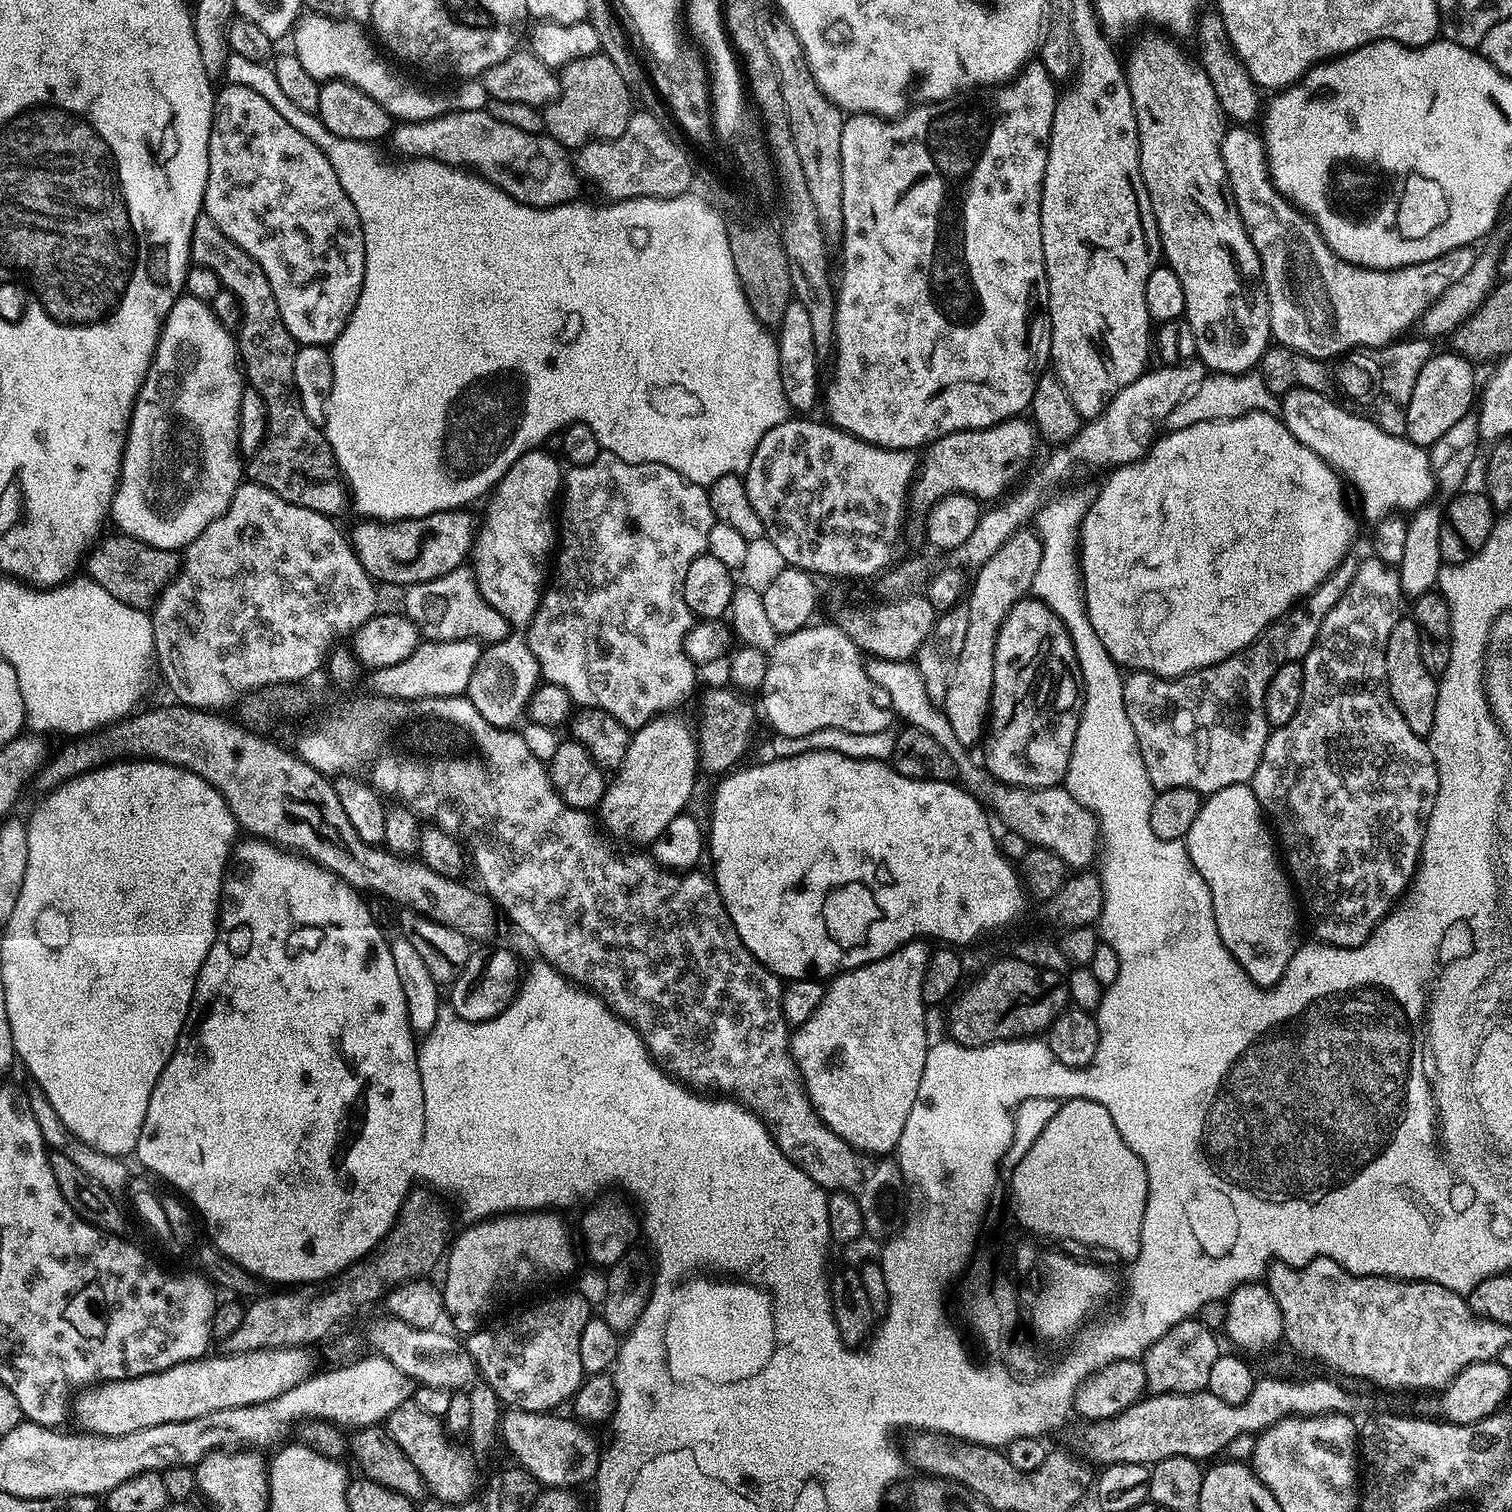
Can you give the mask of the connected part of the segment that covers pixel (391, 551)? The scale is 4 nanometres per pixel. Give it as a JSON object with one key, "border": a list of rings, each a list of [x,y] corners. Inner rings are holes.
{"border":[[[451,508],[448,512],[435,512],[420,520],[400,520],[397,522],[365,521],[364,525],[352,536],[352,545],[356,555],[364,563],[365,568],[377,581],[385,580],[388,584],[421,584],[434,578],[442,578],[442,574],[450,574],[450,570],[461,567],[464,560],[473,555],[476,537],[478,535],[478,520],[464,508]]]}

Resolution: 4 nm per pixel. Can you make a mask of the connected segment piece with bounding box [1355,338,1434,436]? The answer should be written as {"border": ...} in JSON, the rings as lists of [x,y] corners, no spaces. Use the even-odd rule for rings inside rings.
{"border":[[[1400,338],[1384,345],[1384,364],[1376,364],[1372,368],[1372,384],[1368,384],[1368,392],[1360,396],[1360,405],[1355,409],[1359,415],[1386,430],[1386,434],[1404,436],[1406,433],[1406,410],[1410,406],[1410,394],[1414,394],[1414,382],[1418,382],[1418,374],[1422,374],[1422,366],[1434,354],[1433,341],[1408,340]]]}

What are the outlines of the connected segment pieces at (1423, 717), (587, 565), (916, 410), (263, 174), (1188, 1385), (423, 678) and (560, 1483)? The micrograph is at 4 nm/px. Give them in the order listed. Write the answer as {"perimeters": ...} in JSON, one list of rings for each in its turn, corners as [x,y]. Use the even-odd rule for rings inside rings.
{"perimeters":[[[[1401,618],[1398,622],[1394,622],[1394,630],[1390,630],[1390,638],[1386,638],[1386,678],[1390,698],[1394,698],[1394,706],[1398,706],[1398,714],[1406,718],[1414,734],[1427,738],[1434,726],[1440,686],[1434,673],[1426,670],[1426,662],[1422,662],[1420,631],[1415,620],[1411,618]]],[[[601,454],[586,466],[567,469],[562,480],[563,500],[564,517],[559,517],[558,520],[558,551],[554,556],[554,575],[544,595],[540,597],[540,608],[526,629],[529,648],[537,659],[541,677],[549,684],[562,686],[562,690],[570,694],[573,705],[606,710],[606,714],[614,714],[614,718],[618,718],[618,722],[625,724],[629,730],[635,730],[646,726],[656,716],[675,709],[672,707],[682,703],[696,684],[697,665],[684,652],[684,635],[692,629],[694,617],[686,606],[680,587],[686,578],[686,570],[690,570],[690,562],[707,553],[710,530],[718,523],[710,506],[708,489],[703,484],[690,482],[670,466],[631,464],[617,456]]],[[[1032,62],[1021,71],[1005,86],[995,89],[996,92],[989,98],[988,104],[976,104],[973,108],[967,108],[964,104],[956,104],[955,99],[940,100],[936,104],[918,104],[915,108],[909,108],[903,116],[895,119],[881,119],[879,116],[866,116],[863,114],[852,114],[847,117],[842,126],[842,222],[844,231],[842,239],[844,245],[840,248],[840,256],[844,259],[844,269],[838,272],[838,283],[835,285],[836,293],[836,317],[834,318],[834,359],[832,364],[832,381],[828,388],[822,392],[822,408],[832,427],[841,428],[843,432],[849,432],[851,436],[856,436],[860,440],[865,440],[867,444],[876,444],[879,448],[906,448],[909,450],[920,450],[925,446],[945,436],[951,432],[961,432],[971,428],[989,428],[995,424],[1000,424],[1004,420],[1010,420],[1021,415],[1020,412],[1029,407],[1034,398],[1034,386],[1045,371],[1044,367],[1049,367],[1052,355],[1052,323],[1048,313],[1048,275],[1046,274],[1046,262],[1044,261],[1044,251],[1042,250],[1042,186],[1044,185],[1044,175],[1046,174],[1046,158],[1048,157],[1048,139],[1052,133],[1052,123],[1058,103],[1057,81],[1052,79],[1052,75],[1046,70],[1046,66],[1039,62]]],[[[225,83],[223,87],[224,89],[217,96],[215,93],[210,104],[208,177],[204,191],[203,215],[209,216],[214,222],[214,226],[218,226],[218,230],[222,230],[222,234],[226,234],[226,238],[230,238],[235,244],[242,246],[242,250],[246,250],[246,254],[250,254],[250,258],[254,258],[254,262],[258,262],[258,266],[262,266],[262,274],[266,274],[266,278],[270,282],[270,290],[274,290],[274,302],[278,302],[278,314],[282,314],[282,322],[286,322],[286,330],[290,330],[297,345],[330,346],[342,334],[342,330],[358,302],[364,281],[366,250],[358,210],[354,206],[354,202],[350,202],[346,190],[342,190],[342,182],[338,182],[338,174],[334,170],[334,166],[330,166],[324,149],[318,147],[314,142],[310,142],[310,138],[306,138],[306,134],[298,134],[298,130],[294,130],[294,126],[290,126],[290,122],[286,122],[286,118],[282,118],[282,114],[278,114],[278,110],[274,110],[274,106],[270,106],[270,102],[266,102],[266,98],[262,98],[262,94],[254,94],[254,90],[237,84]]],[[[1189,1318],[1173,1324],[1171,1330],[1162,1334],[1154,1346],[1144,1351],[1142,1363],[1146,1370],[1148,1387],[1156,1394],[1187,1394],[1203,1392],[1210,1382],[1210,1370],[1222,1355],[1216,1341],[1217,1333],[1207,1328],[1198,1318]]],[[[430,640],[421,642],[415,652],[397,665],[375,669],[375,691],[381,696],[417,700],[431,696],[464,696],[471,675],[479,664],[482,644],[479,640]]],[[[509,1407],[503,1411],[501,1415],[501,1422],[499,1428],[499,1435],[501,1443],[504,1446],[507,1446],[509,1452],[516,1458],[514,1459],[520,1466],[527,1469],[532,1473],[533,1476],[537,1478],[539,1483],[546,1488],[554,1487],[554,1488],[575,1488],[574,1486],[578,1486],[580,1484],[584,1484],[586,1482],[591,1483],[597,1474],[597,1466],[599,1464],[599,1453],[600,1453],[600,1446],[599,1443],[596,1444],[595,1440],[592,1438],[591,1434],[579,1421],[572,1419],[571,1417],[566,1416],[566,1418],[556,1412],[545,1413],[545,1412],[532,1412],[532,1411],[524,1411],[521,1408],[513,1408]]]]}

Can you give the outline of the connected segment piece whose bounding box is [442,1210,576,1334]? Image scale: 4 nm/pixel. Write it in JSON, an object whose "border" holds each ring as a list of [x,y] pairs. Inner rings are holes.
{"border":[[[544,1210],[527,1214],[505,1214],[473,1223],[457,1240],[455,1237],[451,1241],[450,1251],[446,1256],[448,1269],[444,1272],[442,1291],[447,1319],[452,1319],[452,1324],[457,1329],[452,1328],[457,1333],[475,1332],[481,1327],[480,1315],[499,1296],[508,1296],[511,1292],[516,1292],[519,1288],[534,1283],[535,1280],[546,1279],[547,1276],[564,1276],[575,1266],[576,1256],[572,1253],[572,1240],[568,1237],[563,1222],[556,1216],[559,1215],[549,1214]]]}

